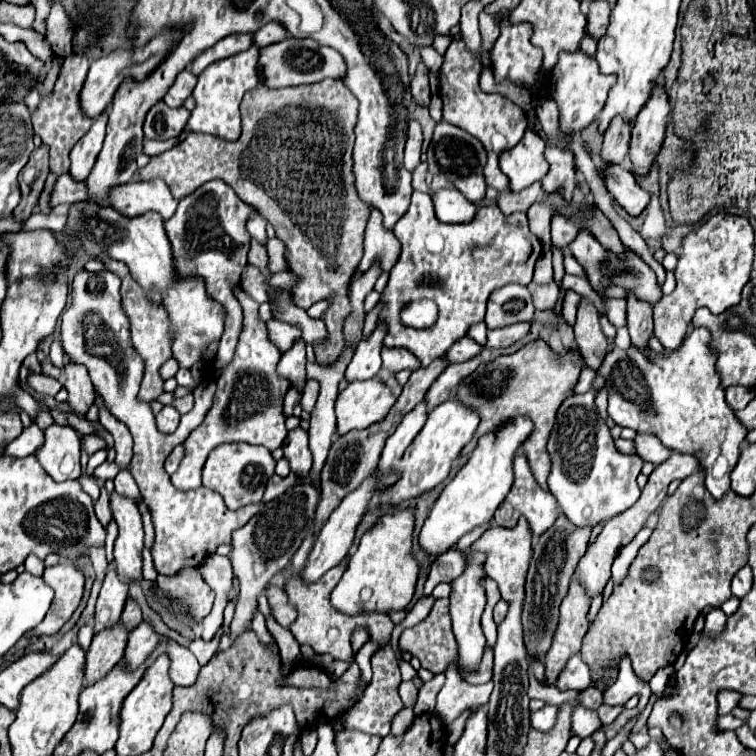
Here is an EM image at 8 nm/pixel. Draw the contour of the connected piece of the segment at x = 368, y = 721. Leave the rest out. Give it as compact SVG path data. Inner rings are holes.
M390 645L374 653L372 669L374 669L374 675L372 675L372 681L370 681L364 697L358 701L358 705L354 705L354 709L350 709L342 717L342 721L348 729L356 729L356 731L362 731L368 735L386 737L390 733L390 719L402 709L402 701L398 695L398 685L401 684L402 678L400 669L398 669L397 657Z

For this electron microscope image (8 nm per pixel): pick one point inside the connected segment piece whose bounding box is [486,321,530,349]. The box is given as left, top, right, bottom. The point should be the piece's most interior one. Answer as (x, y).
(506, 336)

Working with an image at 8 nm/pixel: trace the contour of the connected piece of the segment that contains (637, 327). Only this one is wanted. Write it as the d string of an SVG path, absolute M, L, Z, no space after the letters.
M628 293L628 329L634 345L648 345L652 333L652 305L648 301L638 301L632 293Z

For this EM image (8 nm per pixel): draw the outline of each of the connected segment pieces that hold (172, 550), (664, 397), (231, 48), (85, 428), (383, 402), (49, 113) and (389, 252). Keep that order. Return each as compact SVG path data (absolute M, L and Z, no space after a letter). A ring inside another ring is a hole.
M82 269L76 273L72 281L72 305L68 307L68 311L62 313L62 347L64 353L74 359L74 363L88 367L94 389L102 393L110 413L114 413L114 417L118 417L120 421L126 421L126 425L130 427L130 433L134 437L134 457L130 463L130 473L136 479L140 495L152 513L156 529L152 557L158 573L170 575L188 565L198 567L204 557L216 551L218 545L230 545L232 533L244 527L258 513L258 505L248 505L232 511L224 505L218 493L206 487L196 489L194 493L178 491L164 471L164 461L170 451L190 435L190 431L206 417L208 409L212 407L216 381L210 379L196 387L200 389L200 395L196 395L196 405L188 415L182 415L182 423L174 433L158 431L150 405L136 399L144 365L142 357L138 357L138 353L134 353L134 347L130 345L130 325L120 305L120 279L110 271L92 273Z
M692 329L674 351L658 355L642 353L634 345L626 351L614 349L604 357L600 375L608 389L608 415L620 419L622 427L632 427L640 435L658 435L674 451L700 457L700 467L706 469L706 487L720 499L730 489L730 473L738 463L746 429L724 401L724 389L720 389L720 377L714 369L714 355L708 349L708 341L710 335L706 329ZM650 401L658 409L650 409Z
M246 33L246 35L228 35L228 37L220 39L214 47L210 47L202 55L198 55L198 59L194 59L194 63L190 65L190 69L196 75L200 75L210 63L226 59L226 57L232 57L236 53L242 53L242 51L250 49L252 45L254 45L252 33Z
M66 413L68 421L70 424L83 435L98 435L96 429L87 420L81 420L73 413Z
M376 377L368 381L352 381L338 393L334 403L338 435L352 429L366 429L374 421L380 421L390 411L394 401L396 397Z
M82 55L66 57L62 71L60 71L60 77L56 81L54 93L48 99L42 99L38 109L32 113L34 133L40 135L42 143L50 145L50 173L54 173L56 177L70 171L70 157L68 157L70 149L86 135L86 131L92 125L92 119L84 117L80 111L80 105L78 105L78 95L80 95L84 79L86 79L88 67L90 67L90 61Z
M372 207L370 211L370 219L366 225L366 239L364 239L364 257L360 261L360 265L356 267L356 273L364 273L370 263L380 257L380 265L382 271L390 271L394 267L394 261L398 261L402 247L398 245L398 239L392 231L386 231L382 227L382 213Z

